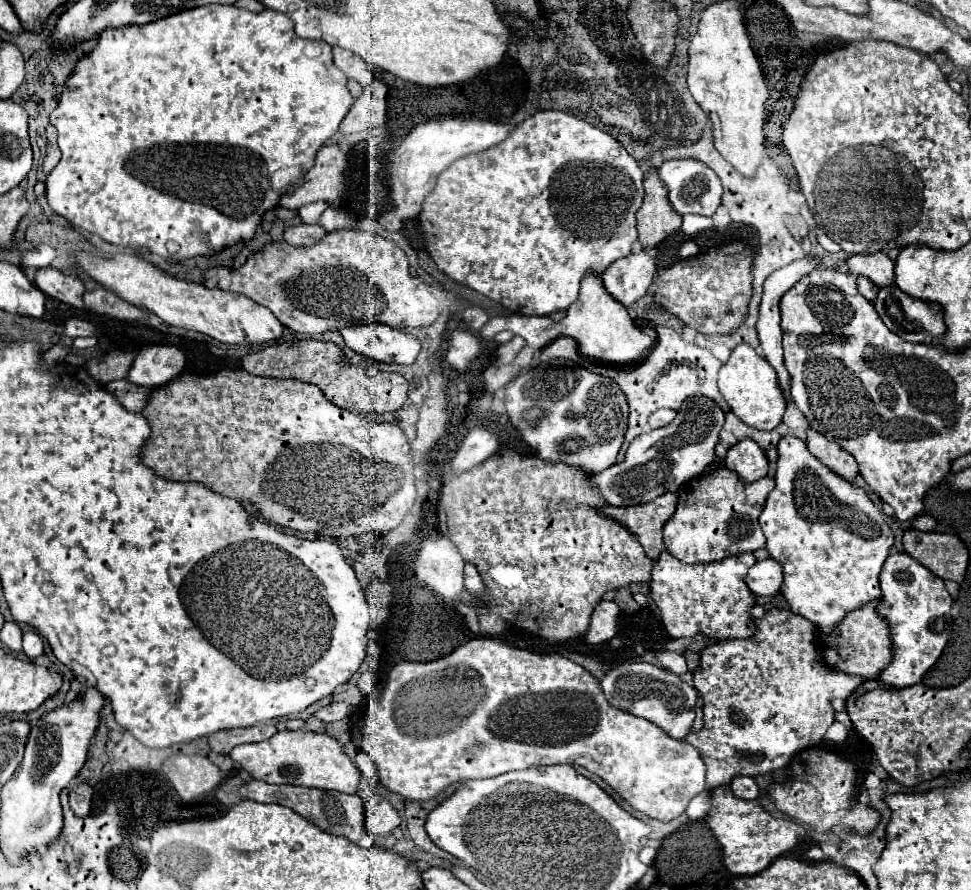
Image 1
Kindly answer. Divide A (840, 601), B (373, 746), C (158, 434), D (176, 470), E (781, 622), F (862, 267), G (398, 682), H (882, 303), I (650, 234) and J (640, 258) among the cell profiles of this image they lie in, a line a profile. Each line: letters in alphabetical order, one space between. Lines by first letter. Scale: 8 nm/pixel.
A
B G
C D
E
F
H
I
J

